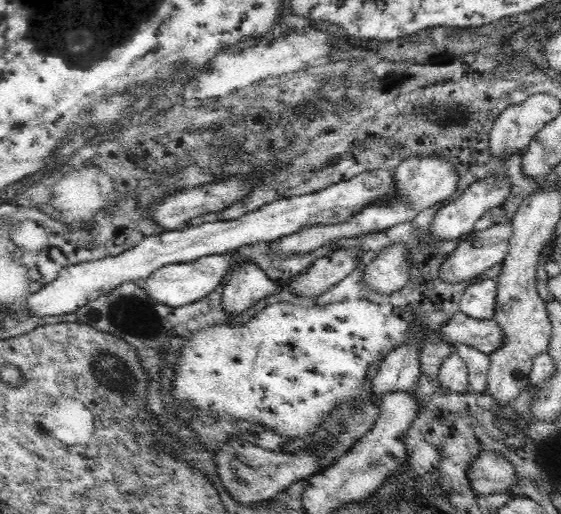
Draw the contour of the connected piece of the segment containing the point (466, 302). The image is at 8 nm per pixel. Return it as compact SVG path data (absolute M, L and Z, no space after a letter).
M479 279L466 286L457 308L472 319L492 319L495 298L496 279Z

